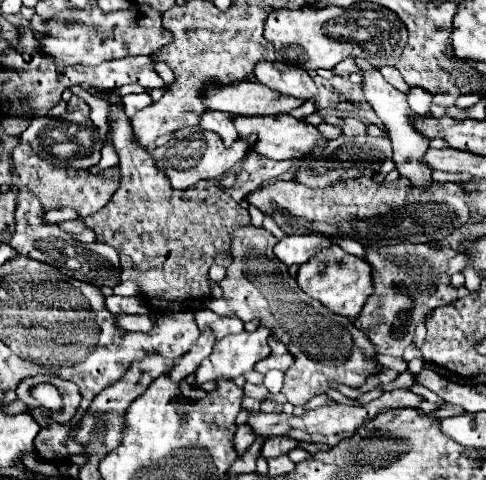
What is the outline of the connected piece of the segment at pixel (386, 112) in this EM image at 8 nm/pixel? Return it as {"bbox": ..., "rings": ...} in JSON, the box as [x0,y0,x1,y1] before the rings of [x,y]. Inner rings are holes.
{"bbox":[355,59,431,187],"rings":[[[355,59],[355,61],[365,71],[363,73],[363,91],[365,91],[365,97],[371,103],[371,107],[375,109],[375,113],[379,115],[379,119],[383,121],[383,125],[387,127],[389,139],[393,143],[393,159],[411,159],[409,163],[405,163],[405,161],[397,161],[395,163],[399,175],[407,177],[415,187],[429,187],[431,179],[423,179],[421,177],[421,175],[431,175],[431,169],[429,169],[427,161],[423,159],[425,151],[429,149],[429,139],[425,139],[425,135],[421,135],[413,127],[413,119],[419,119],[419,115],[415,111],[411,111],[411,107],[407,105],[407,95],[397,91],[395,87],[391,87],[377,69],[373,69],[365,59]]]}

